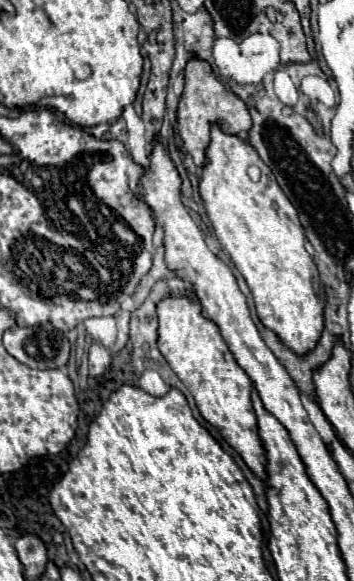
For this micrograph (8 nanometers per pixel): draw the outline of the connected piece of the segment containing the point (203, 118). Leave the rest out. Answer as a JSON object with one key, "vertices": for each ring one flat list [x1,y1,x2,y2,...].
{"vertices":[[194,60,194,62,190,62,190,66,186,66,186,86,184,86,184,94,178,104,178,132,184,140,188,154,192,156,194,164,200,168,208,162,206,148,210,142,212,124,218,124,220,130,226,134,242,136,250,130,252,120,250,120,246,104,236,94,232,94,224,88,224,84,214,76,210,64]]}

